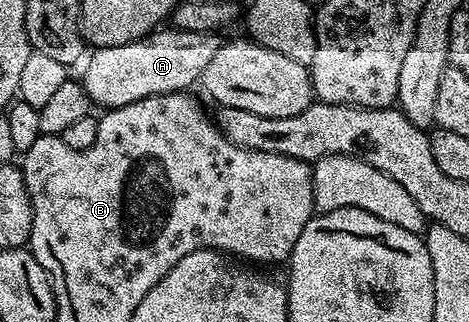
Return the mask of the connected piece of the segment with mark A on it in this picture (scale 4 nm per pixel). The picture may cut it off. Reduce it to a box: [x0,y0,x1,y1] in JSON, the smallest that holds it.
[82,28,222,111]

